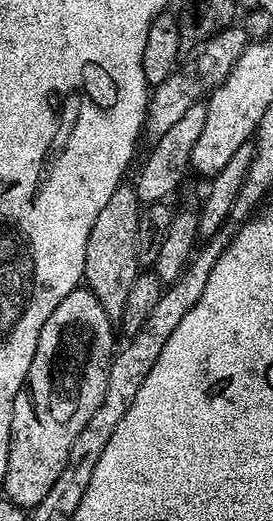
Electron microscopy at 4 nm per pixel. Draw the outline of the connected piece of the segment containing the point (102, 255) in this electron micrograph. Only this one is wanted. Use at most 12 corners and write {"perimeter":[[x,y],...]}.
{"perimeter":[[116,189],[96,214],[84,284],[112,318],[140,271],[140,201]]}

